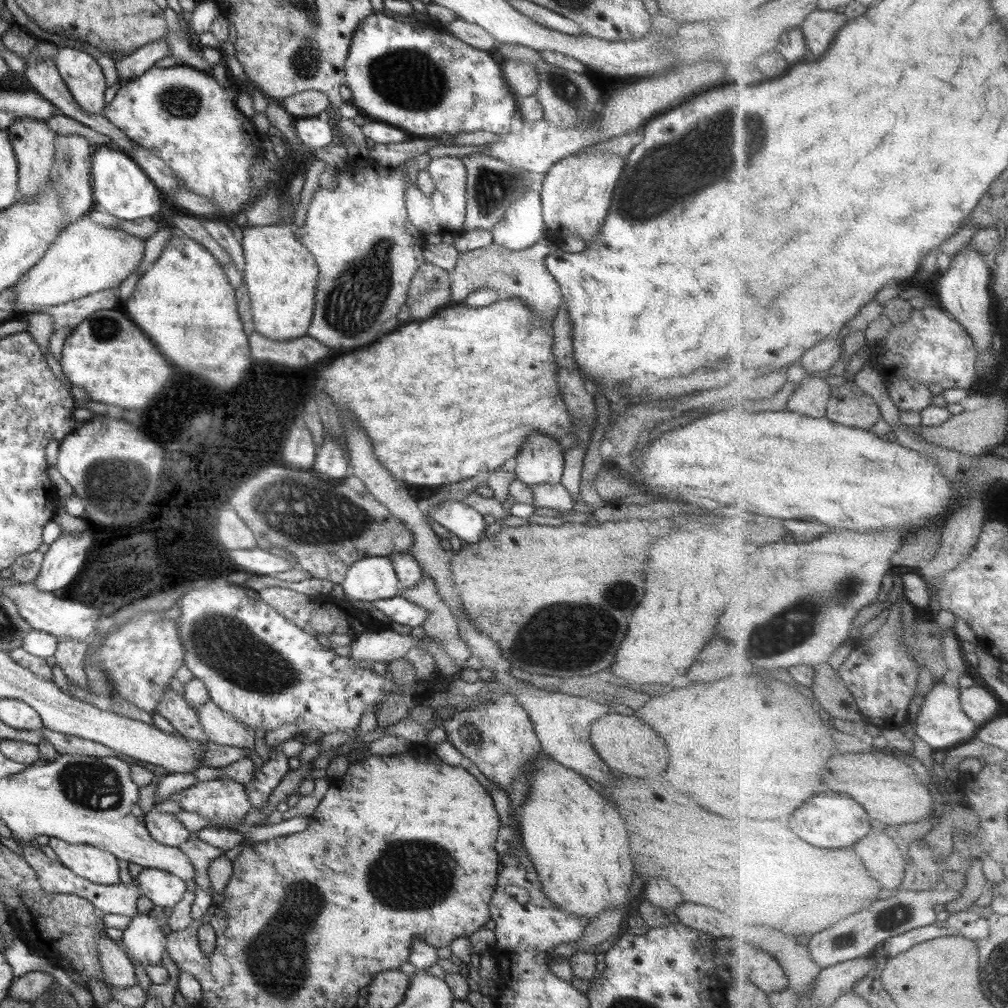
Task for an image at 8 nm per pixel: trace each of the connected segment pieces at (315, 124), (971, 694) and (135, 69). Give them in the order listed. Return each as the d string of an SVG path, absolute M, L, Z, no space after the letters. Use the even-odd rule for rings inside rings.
M324 116L296 118L294 126L298 138L312 151L324 148L324 146L328 146L330 142L336 140L332 125Z
M974 684L972 687L963 688L962 702L966 714L976 722L987 724L993 721L1002 712L1002 698L994 694L985 685Z
M160 38L152 44L137 48L125 55L122 60L115 62L118 79L123 83L138 78L140 74L144 74L146 70L155 67L155 63L166 58L166 56L170 56L166 38Z

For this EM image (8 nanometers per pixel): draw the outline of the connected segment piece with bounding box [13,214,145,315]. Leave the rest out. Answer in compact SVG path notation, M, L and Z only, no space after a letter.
M88 214L70 223L54 242L48 247L44 256L32 267L23 278L14 285L13 292L17 292L17 315L22 312L36 309L46 309L48 306L65 304L74 300L79 300L86 296L108 290L117 291L120 284L126 280L141 264L144 258L145 239L136 235L128 234L122 229L112 229L96 223Z

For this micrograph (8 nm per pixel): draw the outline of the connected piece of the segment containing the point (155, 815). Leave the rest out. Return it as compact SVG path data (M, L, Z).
M153 810L145 815L145 827L151 837L160 844L179 848L190 838L190 831L182 825L174 814Z

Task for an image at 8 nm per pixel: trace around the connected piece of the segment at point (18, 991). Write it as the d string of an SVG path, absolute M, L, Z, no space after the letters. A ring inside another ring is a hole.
M30 972L20 978L13 978L7 996L17 1001L34 1002L38 994L46 992L48 988L53 988L54 984L56 984L56 979L50 973Z

